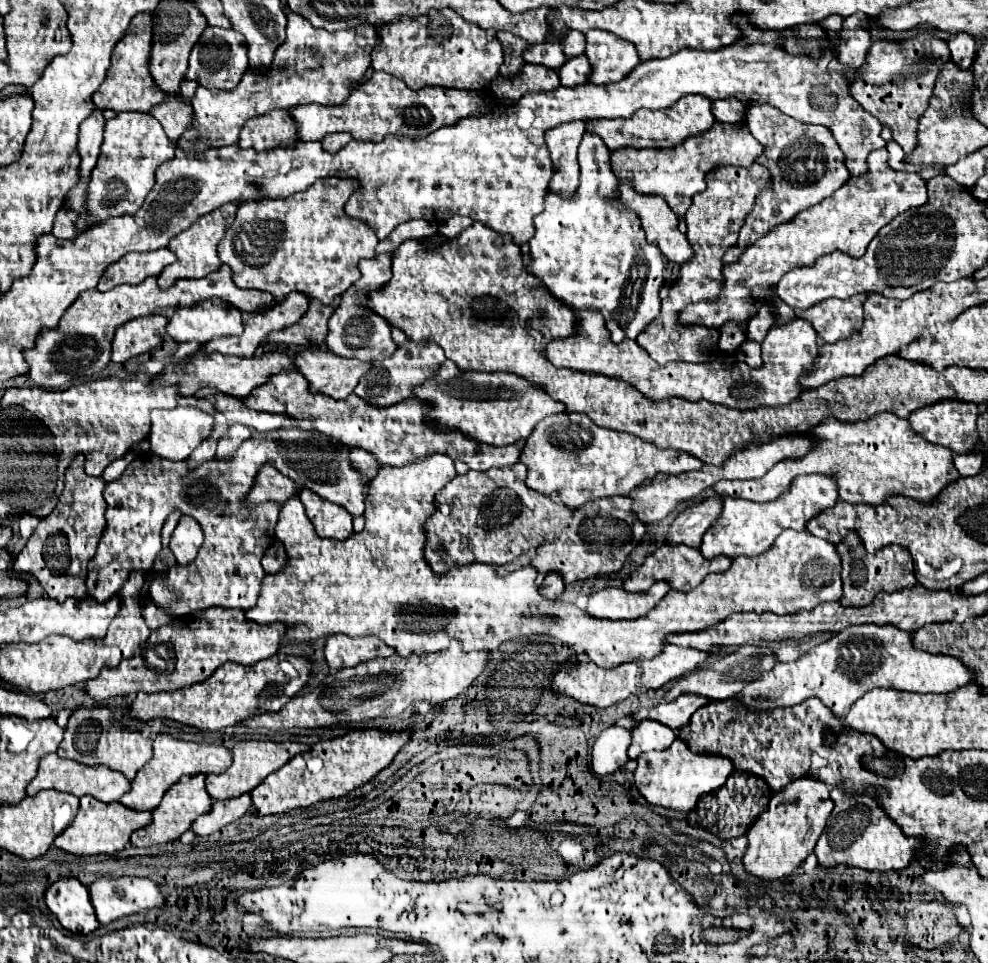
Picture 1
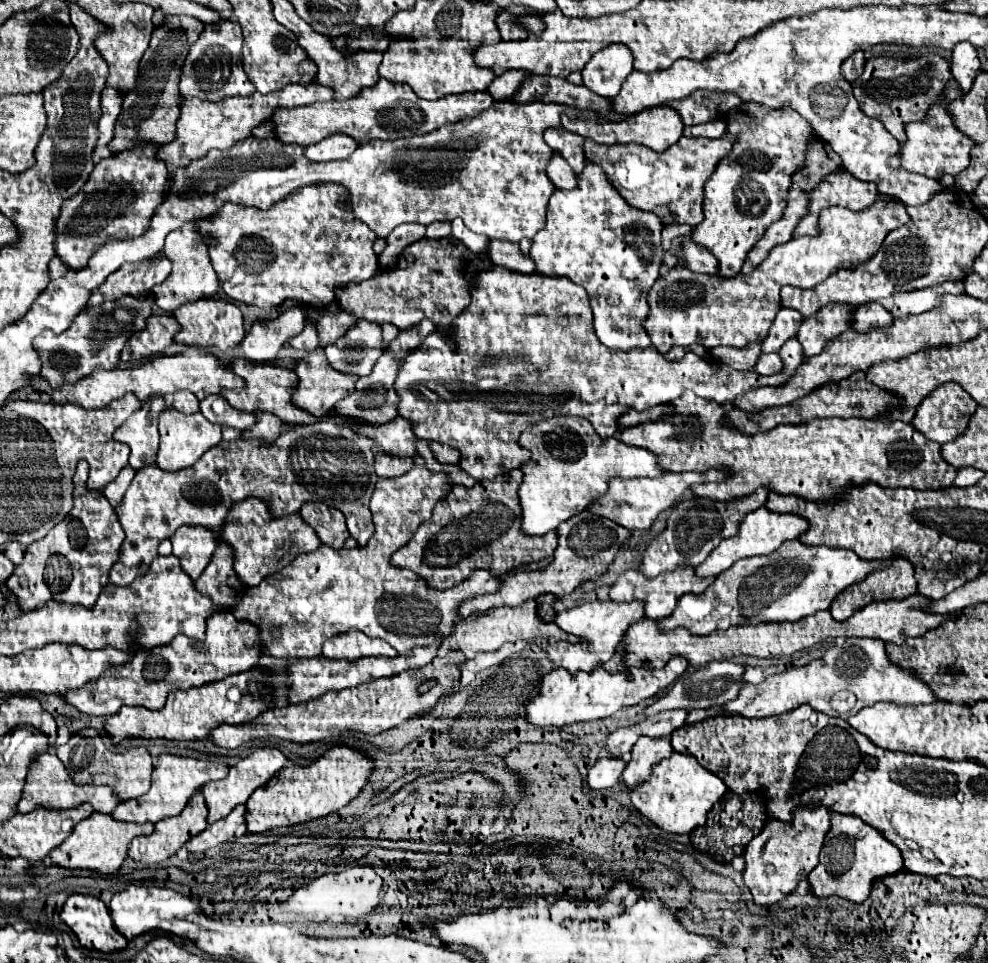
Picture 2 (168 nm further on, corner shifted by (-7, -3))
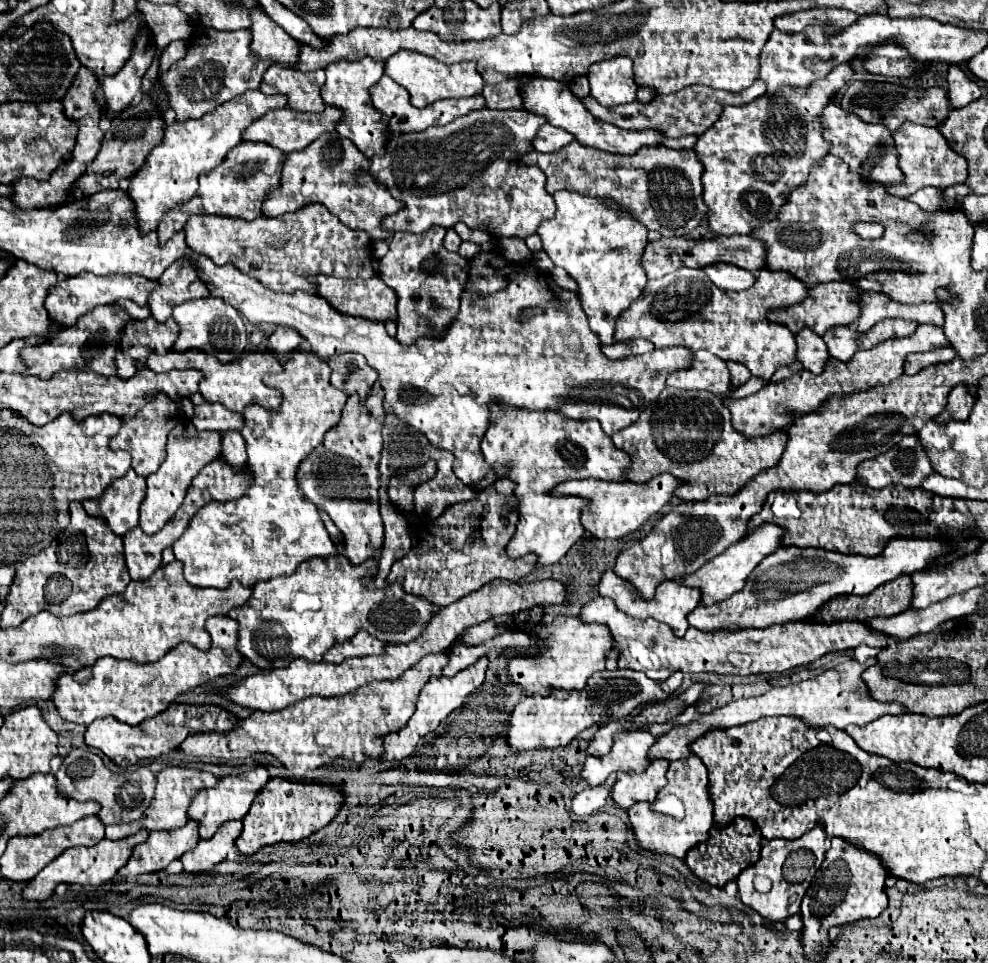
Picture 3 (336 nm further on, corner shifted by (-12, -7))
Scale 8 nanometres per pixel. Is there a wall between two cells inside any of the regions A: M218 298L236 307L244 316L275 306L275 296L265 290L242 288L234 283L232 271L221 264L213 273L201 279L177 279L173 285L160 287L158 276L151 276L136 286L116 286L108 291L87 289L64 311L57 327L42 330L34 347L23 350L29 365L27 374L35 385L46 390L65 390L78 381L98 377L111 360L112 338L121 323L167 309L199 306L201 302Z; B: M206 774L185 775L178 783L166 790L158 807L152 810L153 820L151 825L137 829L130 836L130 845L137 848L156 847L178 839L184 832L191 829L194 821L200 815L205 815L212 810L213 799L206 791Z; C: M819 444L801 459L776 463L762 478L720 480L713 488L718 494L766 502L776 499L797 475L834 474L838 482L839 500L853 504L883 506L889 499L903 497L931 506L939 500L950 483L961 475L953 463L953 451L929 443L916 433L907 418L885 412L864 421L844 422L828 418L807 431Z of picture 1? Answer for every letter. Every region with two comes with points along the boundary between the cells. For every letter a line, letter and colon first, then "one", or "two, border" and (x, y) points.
A: one
B: one
C: one

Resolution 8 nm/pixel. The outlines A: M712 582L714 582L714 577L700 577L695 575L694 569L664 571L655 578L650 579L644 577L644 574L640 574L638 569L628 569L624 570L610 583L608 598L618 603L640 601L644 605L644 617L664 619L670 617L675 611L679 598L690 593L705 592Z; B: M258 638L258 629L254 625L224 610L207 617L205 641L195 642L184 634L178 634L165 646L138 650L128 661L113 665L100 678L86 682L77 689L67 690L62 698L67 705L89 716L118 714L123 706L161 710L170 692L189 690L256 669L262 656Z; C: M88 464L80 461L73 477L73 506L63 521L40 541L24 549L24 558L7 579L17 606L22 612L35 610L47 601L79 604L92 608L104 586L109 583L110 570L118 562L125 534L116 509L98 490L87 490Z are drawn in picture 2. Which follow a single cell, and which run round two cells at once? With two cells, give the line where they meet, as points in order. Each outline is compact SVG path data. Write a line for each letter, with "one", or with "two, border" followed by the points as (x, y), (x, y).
A: one
B: one
C: one

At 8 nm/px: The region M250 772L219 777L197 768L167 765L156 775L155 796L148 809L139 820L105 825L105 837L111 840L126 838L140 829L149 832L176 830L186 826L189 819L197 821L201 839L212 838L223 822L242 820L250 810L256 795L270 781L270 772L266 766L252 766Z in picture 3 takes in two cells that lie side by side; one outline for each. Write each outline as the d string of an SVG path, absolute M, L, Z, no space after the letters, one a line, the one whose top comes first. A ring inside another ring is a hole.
M167 765L160 770L156 775L155 796L150 802L148 809L144 811L139 820L105 825L105 837L111 840L119 840L119 838L126 838L132 834L136 834L140 829L146 829L149 832L161 830L176 830L186 826L189 822L188 808L192 803L193 798L200 792L213 788L219 781L219 777L205 772L197 768L187 766Z
M252 766L248 770L250 770L248 774L242 771L238 774L223 776L216 786L200 790L193 798L188 808L188 816L192 821L197 821L201 839L212 838L223 822L242 820L254 803L256 795L270 781L270 772L266 766Z

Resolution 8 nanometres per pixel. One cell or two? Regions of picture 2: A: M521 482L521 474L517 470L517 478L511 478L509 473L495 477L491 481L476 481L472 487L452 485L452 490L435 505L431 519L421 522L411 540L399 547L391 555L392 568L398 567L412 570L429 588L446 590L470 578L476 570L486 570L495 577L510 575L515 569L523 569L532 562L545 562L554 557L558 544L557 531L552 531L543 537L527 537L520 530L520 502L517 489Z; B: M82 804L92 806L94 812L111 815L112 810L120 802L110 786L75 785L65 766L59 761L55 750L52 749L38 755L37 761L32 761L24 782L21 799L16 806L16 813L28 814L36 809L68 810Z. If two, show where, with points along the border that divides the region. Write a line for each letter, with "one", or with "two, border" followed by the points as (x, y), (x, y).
A: one
B: one

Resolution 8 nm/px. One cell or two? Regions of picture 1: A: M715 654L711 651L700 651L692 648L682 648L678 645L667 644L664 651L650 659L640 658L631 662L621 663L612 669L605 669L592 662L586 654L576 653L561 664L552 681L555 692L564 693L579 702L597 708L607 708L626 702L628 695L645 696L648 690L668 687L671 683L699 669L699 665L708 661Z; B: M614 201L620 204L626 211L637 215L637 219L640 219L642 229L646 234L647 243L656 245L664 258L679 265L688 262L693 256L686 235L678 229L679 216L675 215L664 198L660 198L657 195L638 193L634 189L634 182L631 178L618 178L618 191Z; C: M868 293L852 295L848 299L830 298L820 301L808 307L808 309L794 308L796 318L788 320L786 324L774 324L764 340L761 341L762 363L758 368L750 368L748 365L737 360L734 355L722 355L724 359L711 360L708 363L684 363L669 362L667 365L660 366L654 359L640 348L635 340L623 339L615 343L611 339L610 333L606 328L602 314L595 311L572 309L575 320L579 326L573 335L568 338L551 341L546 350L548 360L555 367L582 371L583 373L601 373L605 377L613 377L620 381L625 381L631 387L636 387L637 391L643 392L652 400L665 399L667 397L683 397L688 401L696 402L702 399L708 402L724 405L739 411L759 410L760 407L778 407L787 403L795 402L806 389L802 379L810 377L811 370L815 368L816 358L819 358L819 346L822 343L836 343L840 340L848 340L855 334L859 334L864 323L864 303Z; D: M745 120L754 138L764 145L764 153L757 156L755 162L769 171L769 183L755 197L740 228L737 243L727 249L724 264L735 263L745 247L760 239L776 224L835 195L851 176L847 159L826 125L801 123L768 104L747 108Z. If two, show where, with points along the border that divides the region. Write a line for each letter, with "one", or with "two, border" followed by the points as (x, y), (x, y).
A: one
B: one
C: two, border (796, 318), (801, 317), (805, 319), (814, 328), (820, 341)
D: one

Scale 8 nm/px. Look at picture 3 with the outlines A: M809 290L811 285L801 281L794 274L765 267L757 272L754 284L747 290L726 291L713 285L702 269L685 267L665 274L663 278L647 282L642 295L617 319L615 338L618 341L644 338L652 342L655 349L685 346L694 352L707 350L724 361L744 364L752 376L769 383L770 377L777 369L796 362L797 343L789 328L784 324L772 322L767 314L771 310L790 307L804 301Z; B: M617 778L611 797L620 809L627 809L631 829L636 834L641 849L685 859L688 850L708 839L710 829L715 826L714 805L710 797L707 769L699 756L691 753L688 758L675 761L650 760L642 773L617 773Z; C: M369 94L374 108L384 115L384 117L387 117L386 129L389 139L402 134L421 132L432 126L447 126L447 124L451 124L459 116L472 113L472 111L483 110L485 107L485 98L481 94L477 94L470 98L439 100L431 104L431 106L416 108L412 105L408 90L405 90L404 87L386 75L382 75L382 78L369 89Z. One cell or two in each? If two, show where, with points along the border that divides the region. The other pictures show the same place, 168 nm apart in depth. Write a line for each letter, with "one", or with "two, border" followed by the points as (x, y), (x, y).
A: one
B: two, border (670, 761), (664, 774), (666, 782), (655, 798), (652, 801), (636, 801), (627, 809)
C: one

